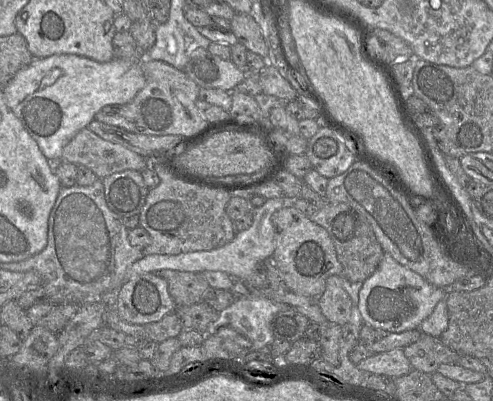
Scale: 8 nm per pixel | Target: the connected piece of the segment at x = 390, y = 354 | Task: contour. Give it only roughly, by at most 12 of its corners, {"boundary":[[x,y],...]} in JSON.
{"boundary":[[403,349],[373,354],[356,366],[394,379],[412,370]]}

